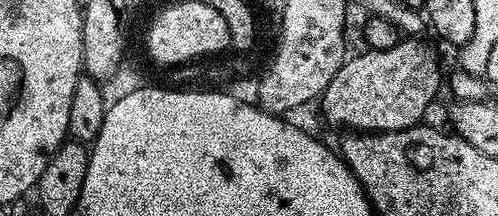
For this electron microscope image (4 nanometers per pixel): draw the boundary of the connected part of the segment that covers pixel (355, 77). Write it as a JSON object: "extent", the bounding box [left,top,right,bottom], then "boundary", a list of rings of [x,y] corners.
{"extent":[319,36,443,133],"boundary":[[[407,36],[398,39],[395,45],[385,50],[363,50],[363,53],[348,57],[325,89],[319,105],[327,119],[339,124],[349,124],[349,128],[359,132],[385,133],[387,131],[406,130],[418,125],[428,113],[431,102],[438,97],[433,90],[423,88],[442,87],[443,78],[437,66],[437,52],[419,36]]]}

